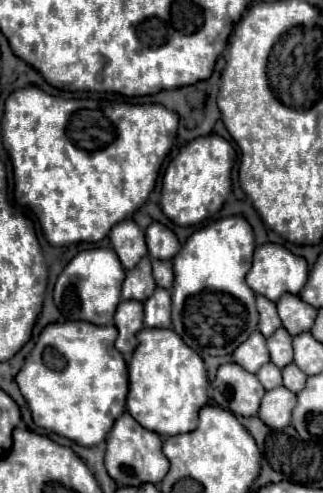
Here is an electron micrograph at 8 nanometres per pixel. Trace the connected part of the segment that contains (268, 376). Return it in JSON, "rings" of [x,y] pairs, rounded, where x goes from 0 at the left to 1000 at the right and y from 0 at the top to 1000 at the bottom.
{"rings":[[[827,734],[820,742],[802,746],[796,767],[820,783],[820,791],[839,791],[839,787],[870,783],[870,751],[851,738],[839,738],[839,734]]]}

